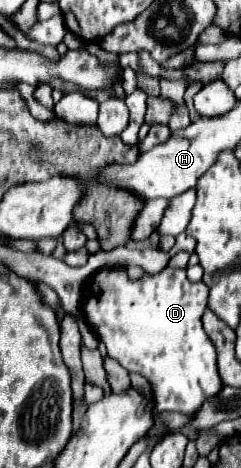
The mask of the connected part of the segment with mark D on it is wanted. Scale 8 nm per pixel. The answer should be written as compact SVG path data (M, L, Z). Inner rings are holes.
M169 265L155 275L145 273L141 279L131 279L125 269L105 267L87 281L85 289L91 295L83 297L81 303L87 325L99 337L99 341L105 343L111 359L119 361L129 373L139 373L151 383L157 411L179 411L191 415L207 397L213 397L221 391L223 381L217 373L215 345L201 325L209 293L205 283L189 283L189 279L185 277L185 269L173 269Z

